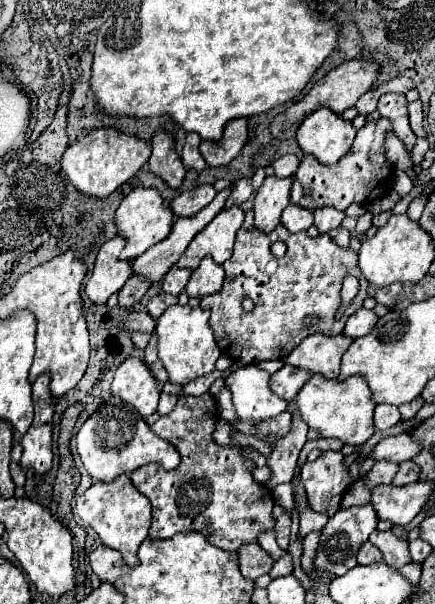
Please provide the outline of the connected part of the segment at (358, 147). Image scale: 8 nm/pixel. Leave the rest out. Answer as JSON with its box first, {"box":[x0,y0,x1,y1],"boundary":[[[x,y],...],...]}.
{"box":[290,117,394,211],"boundary":[[[380,117],[378,121],[368,121],[358,131],[350,151],[336,165],[322,165],[312,155],[304,155],[294,175],[290,201],[310,211],[326,205],[336,207],[338,211],[344,211],[352,203],[364,203],[364,201],[368,203],[370,199],[376,199],[388,193],[394,185],[394,169],[386,161],[384,141],[386,141],[386,135],[392,131],[394,131],[392,123],[384,117]]]}

